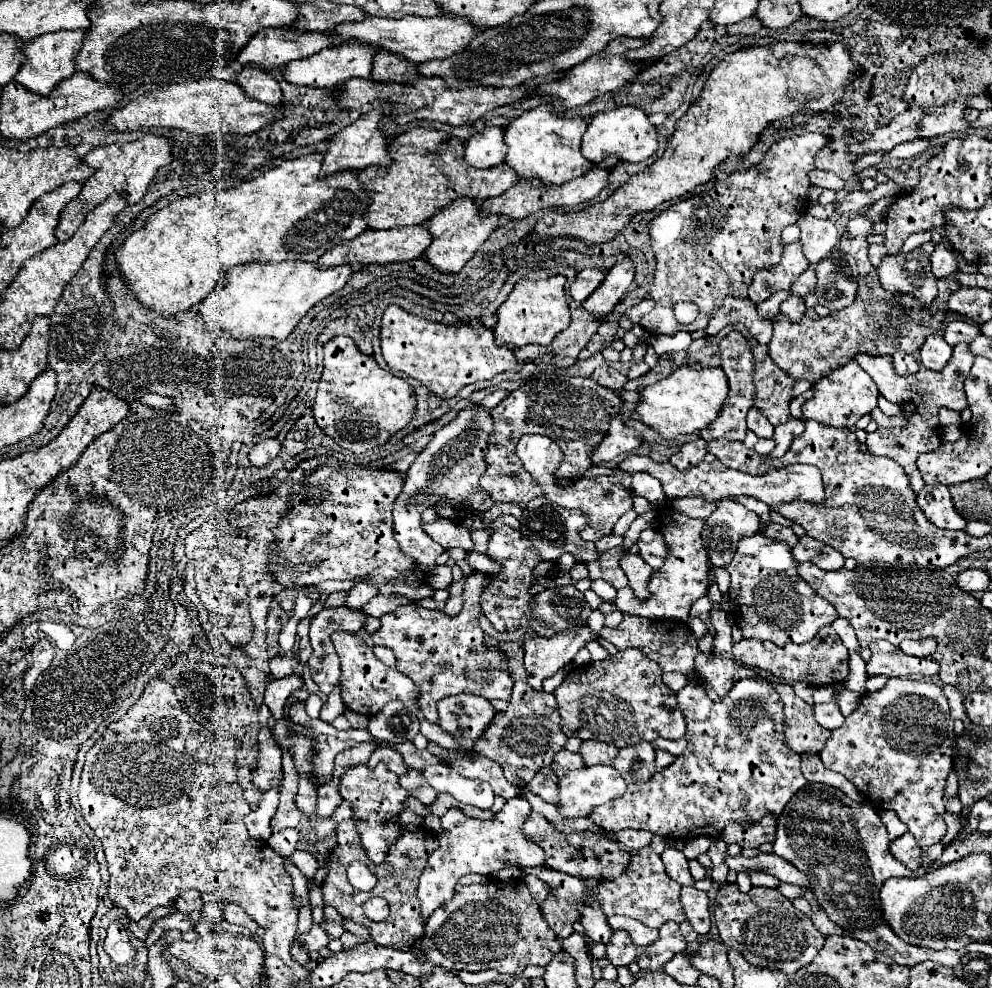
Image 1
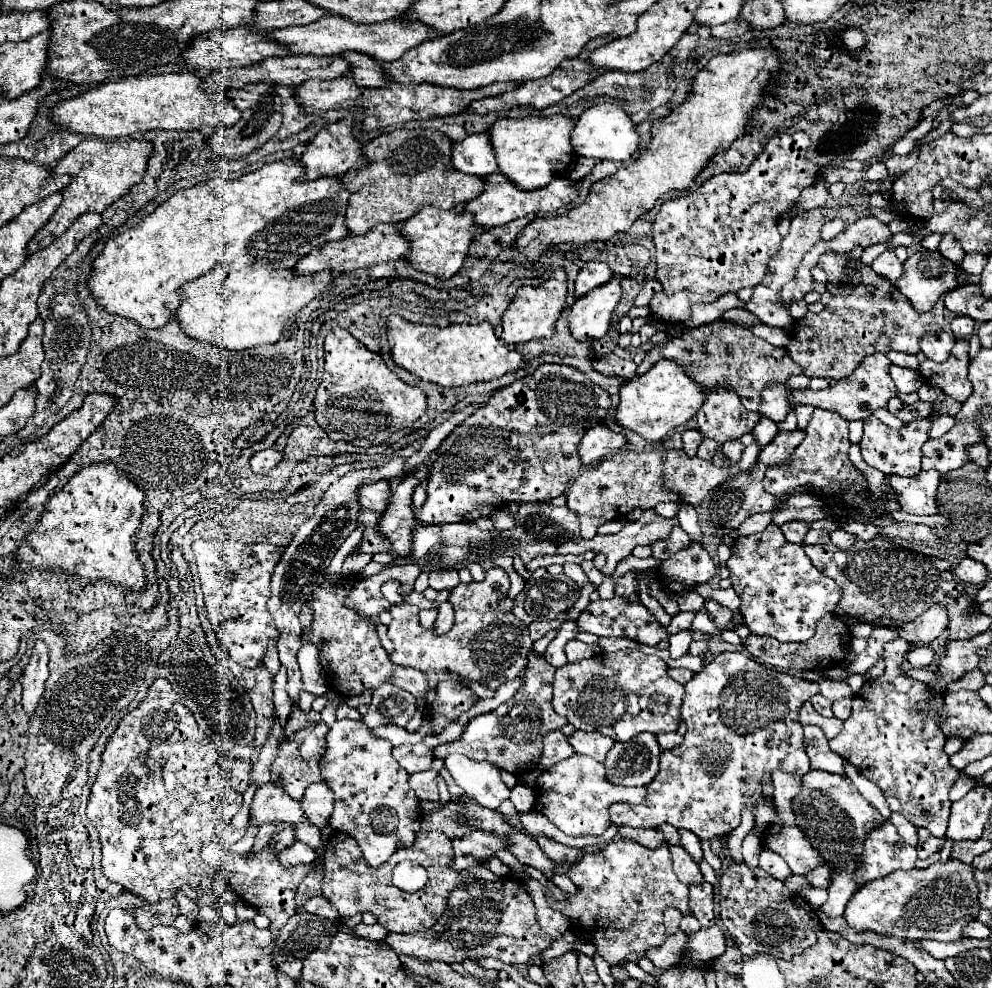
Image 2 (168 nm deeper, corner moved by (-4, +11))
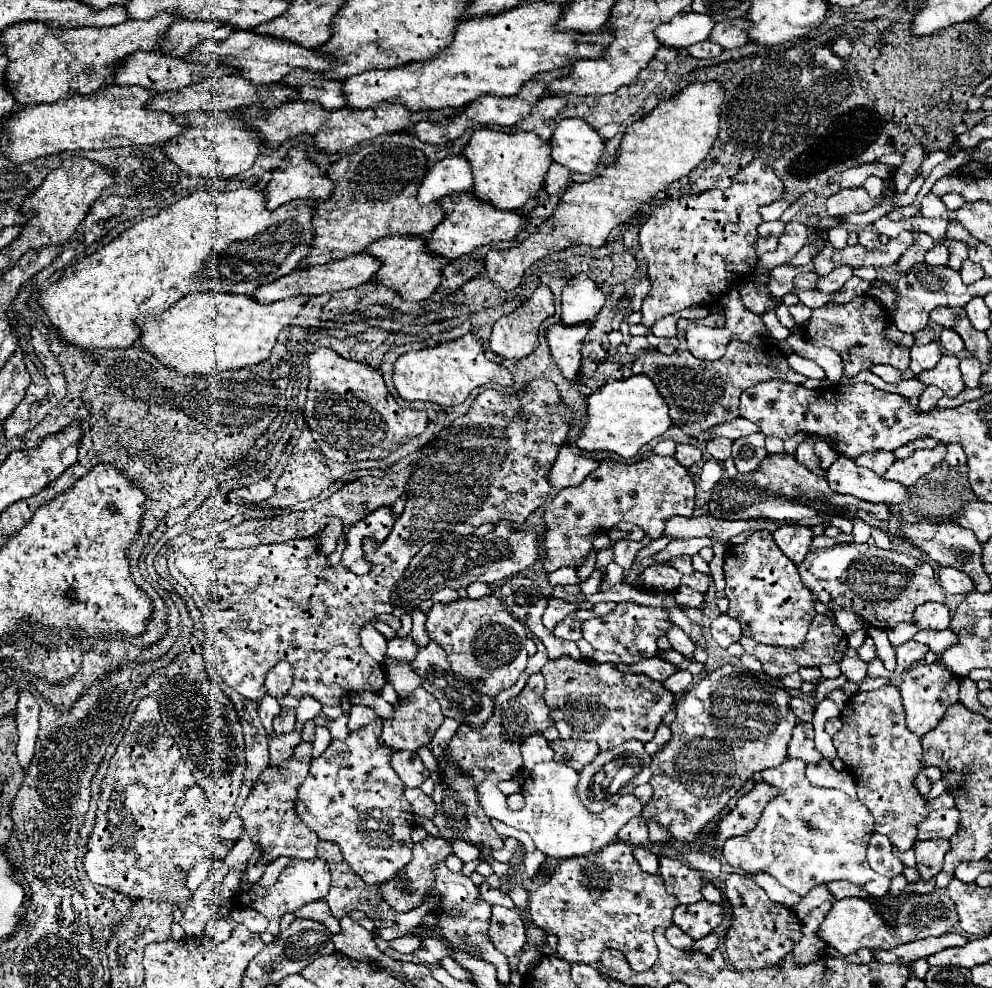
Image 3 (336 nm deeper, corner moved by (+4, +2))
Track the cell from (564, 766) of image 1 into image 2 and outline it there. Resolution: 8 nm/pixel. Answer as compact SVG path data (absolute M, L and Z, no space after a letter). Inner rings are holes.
M560 731L546 733L542 741L544 741L544 751L542 751L542 757L538 763L540 769L550 769L554 763L558 763L558 759L566 759L574 753L566 735L562 735Z

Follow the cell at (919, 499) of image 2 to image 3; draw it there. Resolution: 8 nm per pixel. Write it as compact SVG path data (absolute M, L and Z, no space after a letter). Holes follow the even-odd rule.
M838 456L838 460L828 468L826 474L830 488L840 494L852 494L860 500L886 506L910 500L908 486L884 480L868 468L856 466L854 460L846 456Z

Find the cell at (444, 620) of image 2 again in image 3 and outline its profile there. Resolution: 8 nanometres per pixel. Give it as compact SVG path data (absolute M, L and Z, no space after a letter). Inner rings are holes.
M430 640L426 644L426 648L422 648L418 652L418 656L412 660L412 666L416 668L416 672L422 676L422 688L426 688L442 706L442 712L444 716L450 716L450 718L458 718L458 720L464 720L466 724L474 726L474 728L480 728L484 726L484 722L492 716L494 712L494 706L492 706L492 698L490 696L484 696L480 694L464 676L456 676L452 674L450 670L450 664L446 660L446 652L442 652L442 648L438 644L434 644L434 640Z

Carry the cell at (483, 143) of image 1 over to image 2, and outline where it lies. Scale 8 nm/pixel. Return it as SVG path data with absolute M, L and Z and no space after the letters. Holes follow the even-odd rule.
M474 133L452 145L452 167L466 175L486 177L498 171L494 163L494 151L490 151L490 137L486 133Z

